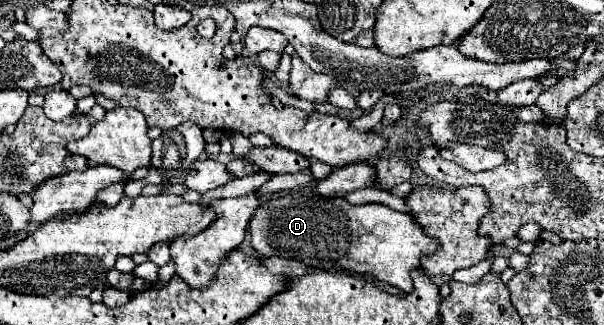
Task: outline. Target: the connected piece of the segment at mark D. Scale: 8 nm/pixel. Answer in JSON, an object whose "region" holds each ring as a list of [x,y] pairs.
{"region":[[[285,190],[267,198],[265,204],[255,210],[249,222],[249,238],[253,250],[259,256],[281,256],[299,260],[307,266],[323,266],[329,270],[347,268],[359,274],[373,274],[375,278],[389,282],[391,286],[397,286],[405,292],[413,290],[409,272],[413,268],[419,268],[419,258],[439,248],[439,242],[425,236],[421,226],[415,224],[415,220],[405,212],[397,212],[375,202],[353,206],[351,202],[347,202],[347,198],[325,198],[319,194],[303,194],[299,190]]]}

